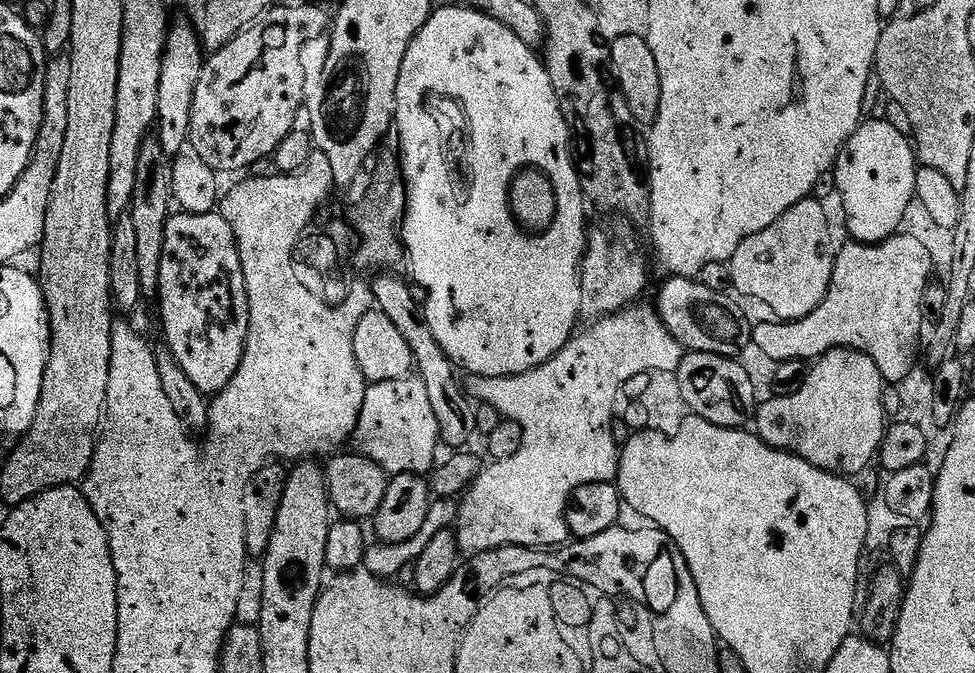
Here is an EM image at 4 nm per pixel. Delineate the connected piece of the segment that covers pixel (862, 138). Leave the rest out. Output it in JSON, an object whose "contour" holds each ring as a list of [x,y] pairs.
{"contour":[[[884,120],[861,123],[845,139],[834,165],[834,192],[836,196],[840,195],[840,204],[844,207],[844,224],[855,243],[881,244],[897,231],[896,223],[904,212],[904,164],[911,160],[914,160],[914,152],[905,133],[903,136],[894,125],[887,124]]]}

